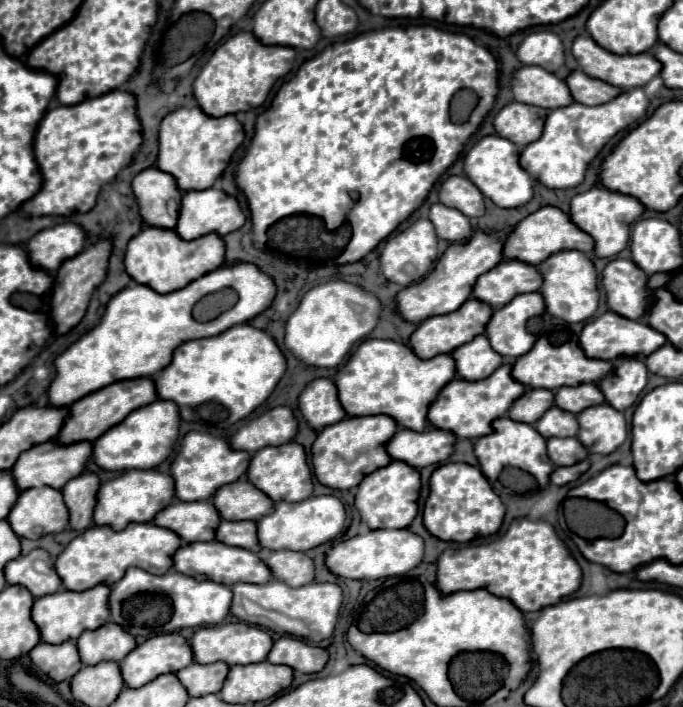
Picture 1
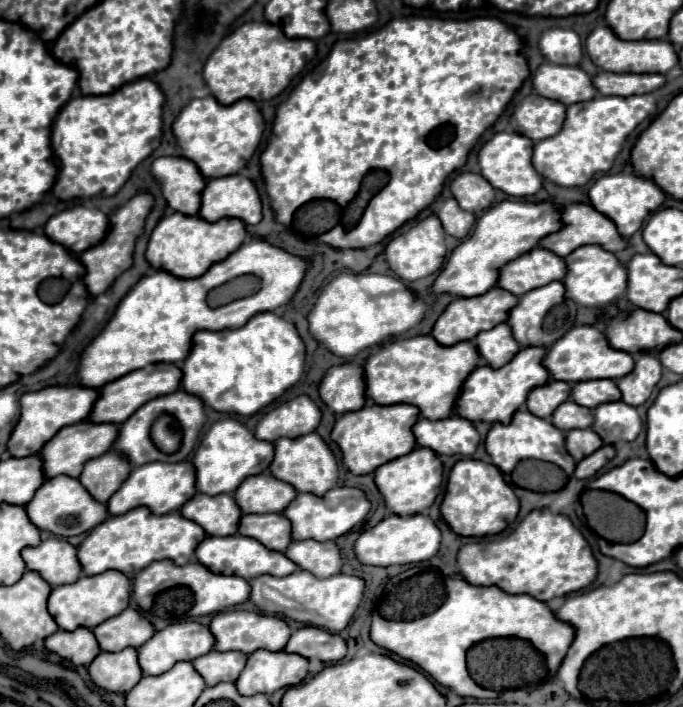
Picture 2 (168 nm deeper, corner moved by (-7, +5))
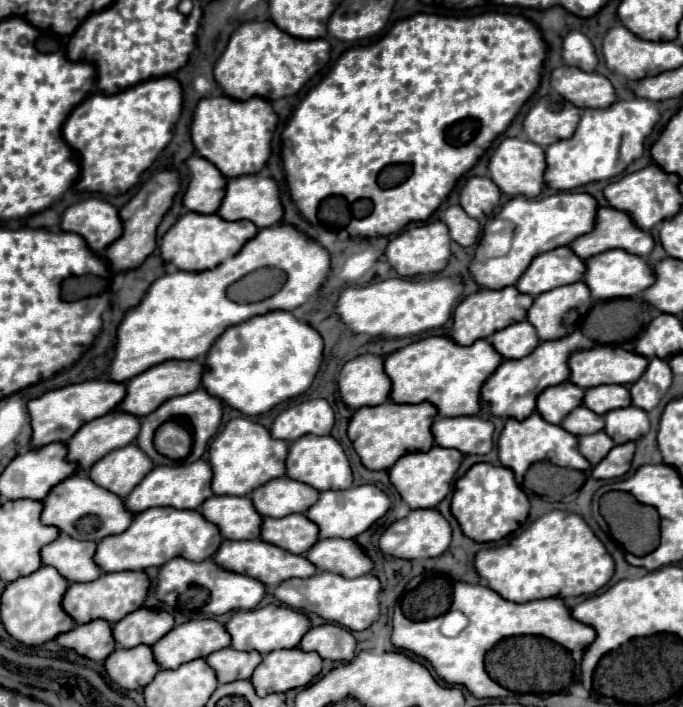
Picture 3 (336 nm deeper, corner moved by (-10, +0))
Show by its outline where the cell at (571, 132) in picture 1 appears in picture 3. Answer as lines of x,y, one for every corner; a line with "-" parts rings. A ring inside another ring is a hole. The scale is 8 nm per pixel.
649,99
617,101
607,109
583,109
575,135
545,149
545,183
555,191
569,191
593,181
605,181
621,175
635,159
643,155
645,139
651,135
657,121
657,103

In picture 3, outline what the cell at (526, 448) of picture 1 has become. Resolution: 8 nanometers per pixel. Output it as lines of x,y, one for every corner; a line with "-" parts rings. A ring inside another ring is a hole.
537,411
533,415
529,415
523,421
517,419
507,419
505,429
499,437
499,459
505,467
515,471
515,479
517,483
521,483
525,471
529,469
529,465
537,463
537,461
545,461
549,459
551,463
559,465
559,467
571,467
571,469
579,469
579,471
591,471
591,463
579,453
579,439
575,435
571,435
569,431
565,431
561,425
551,425
547,423

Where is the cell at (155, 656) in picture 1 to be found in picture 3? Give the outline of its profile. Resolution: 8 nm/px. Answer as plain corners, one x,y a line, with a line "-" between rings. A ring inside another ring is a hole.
195,619
173,627
159,643
153,645
155,661
163,669
177,669
197,657
207,657
213,651
231,645
231,635
225,625
215,619

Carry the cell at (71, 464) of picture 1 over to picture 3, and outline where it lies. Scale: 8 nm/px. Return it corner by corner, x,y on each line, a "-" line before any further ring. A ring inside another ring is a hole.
115,409
115,413
85,423
69,439
67,459
81,463
81,471
85,471
109,451
133,443
139,435
139,427
141,419
137,415
127,415
125,411

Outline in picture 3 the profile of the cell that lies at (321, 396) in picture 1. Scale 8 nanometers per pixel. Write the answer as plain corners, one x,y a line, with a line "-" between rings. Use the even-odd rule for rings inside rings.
365,353
345,363
339,375
339,391
345,405
353,409
385,403
389,399
391,379
385,373
383,357

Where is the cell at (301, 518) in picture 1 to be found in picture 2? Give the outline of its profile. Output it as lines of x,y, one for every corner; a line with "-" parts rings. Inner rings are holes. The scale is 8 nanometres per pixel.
332,488
324,496
314,496
314,494
298,494
288,508
282,512
290,524
292,524
292,538
294,540
318,540
318,542
328,542
336,540
338,536
350,532
358,522
364,520
364,516
370,510
370,502
366,500
364,492
358,488

